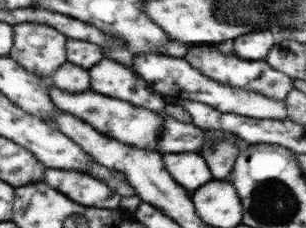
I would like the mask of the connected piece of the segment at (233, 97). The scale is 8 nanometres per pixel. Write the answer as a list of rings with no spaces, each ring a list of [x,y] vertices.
[[[147,54],[147,56],[137,56],[133,68],[141,74],[141,78],[151,82],[153,90],[161,92],[162,96],[163,94],[171,96],[171,100],[195,100],[195,102],[217,106],[217,110],[229,110],[233,114],[241,114],[241,116],[249,116],[249,118],[285,118],[285,114],[287,114],[285,102],[277,102],[277,100],[267,98],[257,91],[231,88],[231,86],[225,86],[221,82],[215,82],[209,76],[201,74],[197,68],[193,68],[183,58]]]

